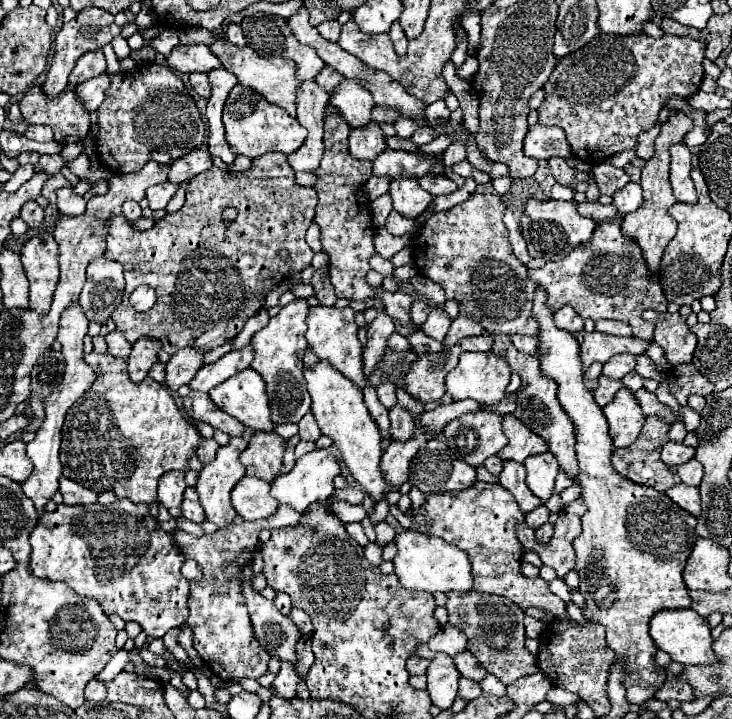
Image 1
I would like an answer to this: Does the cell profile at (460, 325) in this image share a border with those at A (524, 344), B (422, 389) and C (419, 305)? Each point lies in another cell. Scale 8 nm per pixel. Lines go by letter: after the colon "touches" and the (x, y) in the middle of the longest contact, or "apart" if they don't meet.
A: apart
B: touches (463, 338)
C: apart

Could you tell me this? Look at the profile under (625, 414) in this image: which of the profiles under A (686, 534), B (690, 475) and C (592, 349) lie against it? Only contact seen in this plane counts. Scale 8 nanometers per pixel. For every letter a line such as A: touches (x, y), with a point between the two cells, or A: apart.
A: touches (607, 428)
B: apart
C: apart

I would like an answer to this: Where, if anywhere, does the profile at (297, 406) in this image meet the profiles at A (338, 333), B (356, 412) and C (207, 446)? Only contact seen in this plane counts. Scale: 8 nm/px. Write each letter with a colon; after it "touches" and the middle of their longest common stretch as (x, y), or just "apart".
A: touches (306, 328)
B: touches (306, 389)
C: apart

